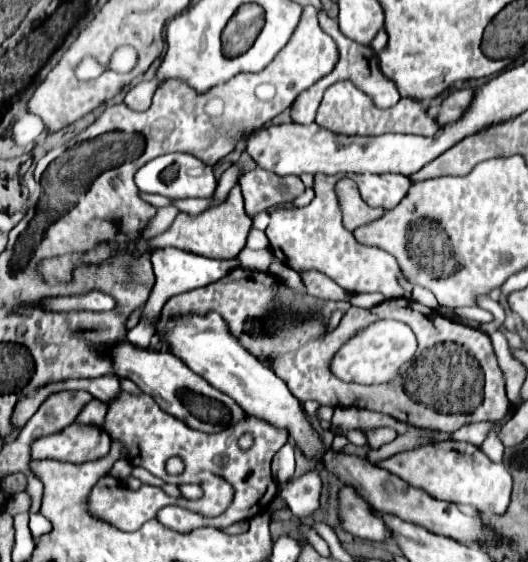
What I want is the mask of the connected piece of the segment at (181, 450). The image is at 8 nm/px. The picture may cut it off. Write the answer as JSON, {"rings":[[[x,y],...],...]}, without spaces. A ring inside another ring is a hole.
{"rings":[[[121,392],[119,400],[109,404],[103,428],[111,438],[125,442],[129,448],[127,456],[135,466],[149,470],[153,476],[167,484],[199,484],[199,476],[205,472],[227,480],[235,488],[235,496],[229,508],[213,518],[215,528],[225,528],[239,520],[249,520],[265,506],[269,506],[279,490],[271,478],[269,466],[271,458],[287,442],[285,432],[277,432],[277,428],[271,428],[271,424],[265,424],[253,416],[245,416],[245,424],[233,424],[233,428],[227,428],[225,432],[205,434],[191,430],[185,422],[165,414],[149,396],[129,396],[127,392]],[[243,434],[253,434],[253,446],[249,450],[239,448],[239,438]],[[171,456],[179,456],[185,462],[185,472],[181,476],[171,476],[165,472],[165,460]]]}

